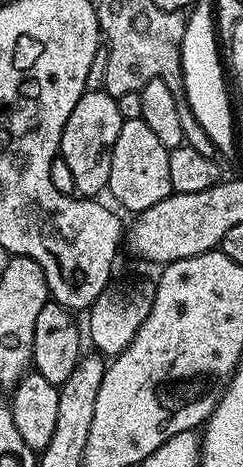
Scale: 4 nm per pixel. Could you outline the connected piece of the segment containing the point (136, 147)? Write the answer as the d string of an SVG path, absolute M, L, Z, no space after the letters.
M141 119L124 120L119 129L119 137L115 137L115 145L111 153L111 177L107 188L108 194L113 194L130 213L146 211L151 209L151 205L159 205L159 201L174 194L171 185L171 172L167 169L169 152L170 148L165 147L163 141L159 141L159 137L155 137L155 133L151 133L151 129L147 129L144 121Z

